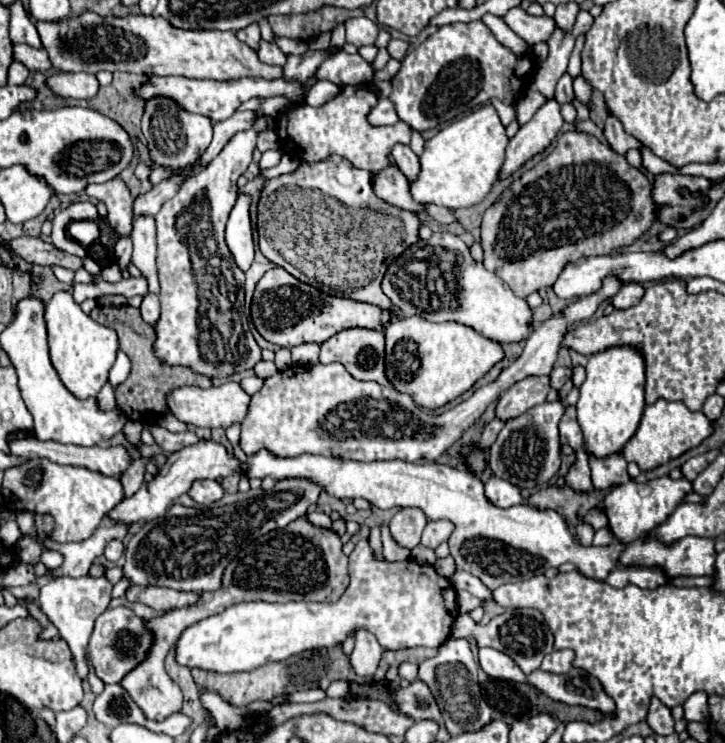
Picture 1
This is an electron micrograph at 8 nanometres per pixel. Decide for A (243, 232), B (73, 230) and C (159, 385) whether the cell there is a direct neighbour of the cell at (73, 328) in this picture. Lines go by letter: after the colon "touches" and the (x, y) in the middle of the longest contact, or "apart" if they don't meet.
A: apart
B: apart
C: touches (108, 327)

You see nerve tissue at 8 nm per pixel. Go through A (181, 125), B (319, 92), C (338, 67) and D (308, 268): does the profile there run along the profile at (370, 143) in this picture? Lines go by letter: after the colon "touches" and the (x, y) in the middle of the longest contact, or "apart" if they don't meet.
A: apart
B: touches (324, 102)
C: touches (356, 84)
D: touches (340, 156)

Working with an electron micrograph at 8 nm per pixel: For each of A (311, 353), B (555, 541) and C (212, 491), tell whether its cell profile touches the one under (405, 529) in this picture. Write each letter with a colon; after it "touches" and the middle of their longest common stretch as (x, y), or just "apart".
A: apart
B: touches (417, 507)
C: apart

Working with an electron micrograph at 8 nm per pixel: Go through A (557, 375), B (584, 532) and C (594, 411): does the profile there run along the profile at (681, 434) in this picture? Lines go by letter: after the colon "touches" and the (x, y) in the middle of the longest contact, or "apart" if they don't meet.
A: apart
B: apart
C: touches (636, 429)

